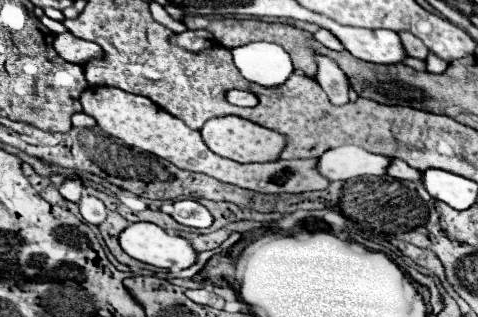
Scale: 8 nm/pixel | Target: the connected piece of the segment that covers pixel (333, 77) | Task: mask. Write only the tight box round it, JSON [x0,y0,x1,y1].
[316,56,348,106]

